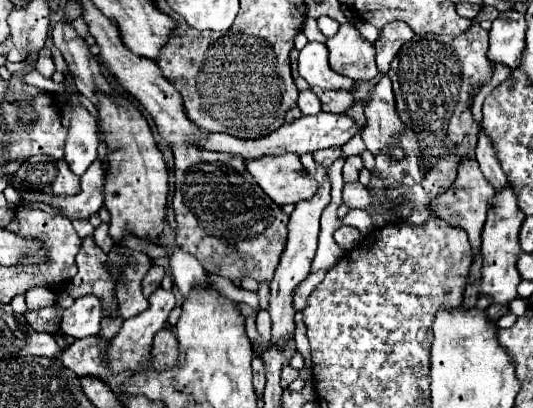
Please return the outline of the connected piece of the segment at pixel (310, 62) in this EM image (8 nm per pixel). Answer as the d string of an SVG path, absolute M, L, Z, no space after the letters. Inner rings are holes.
M307 43L299 53L299 75L311 87L323 87L323 89L335 89L335 91L345 89L353 93L355 81L329 69L327 57L329 53L323 43Z

